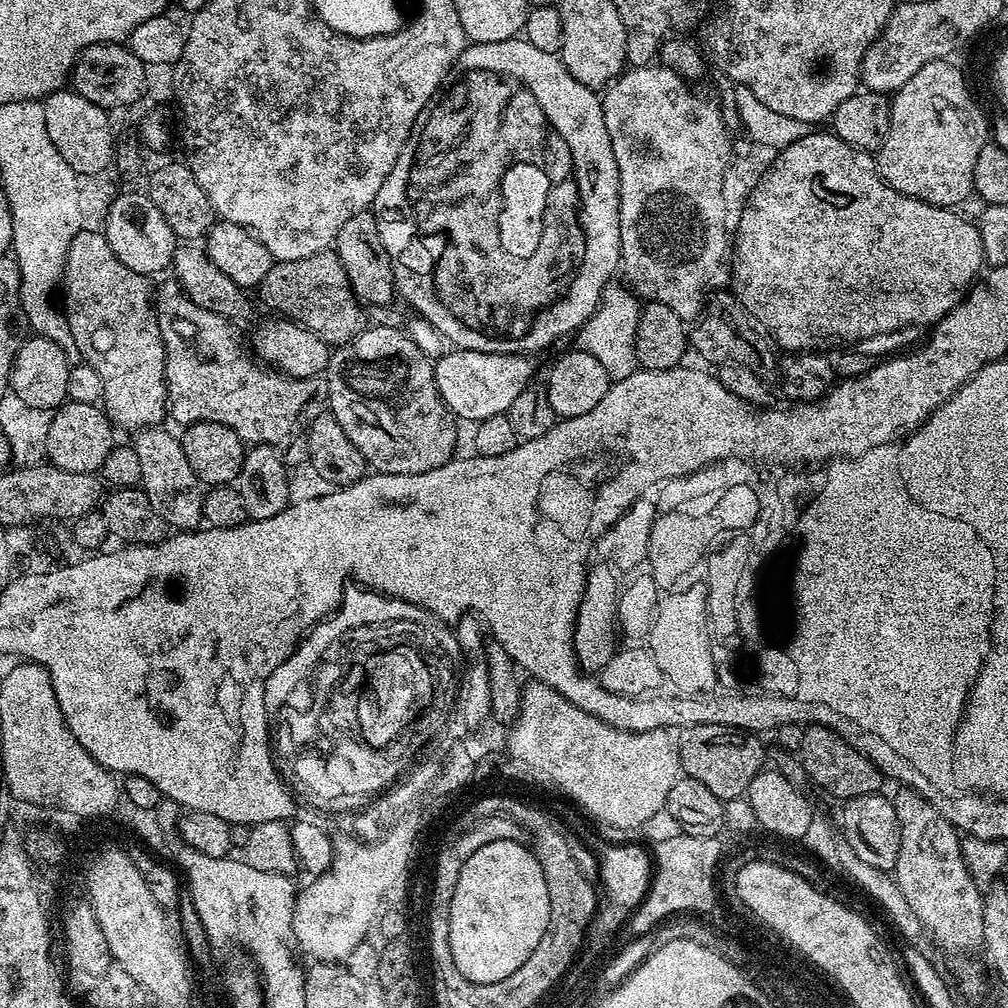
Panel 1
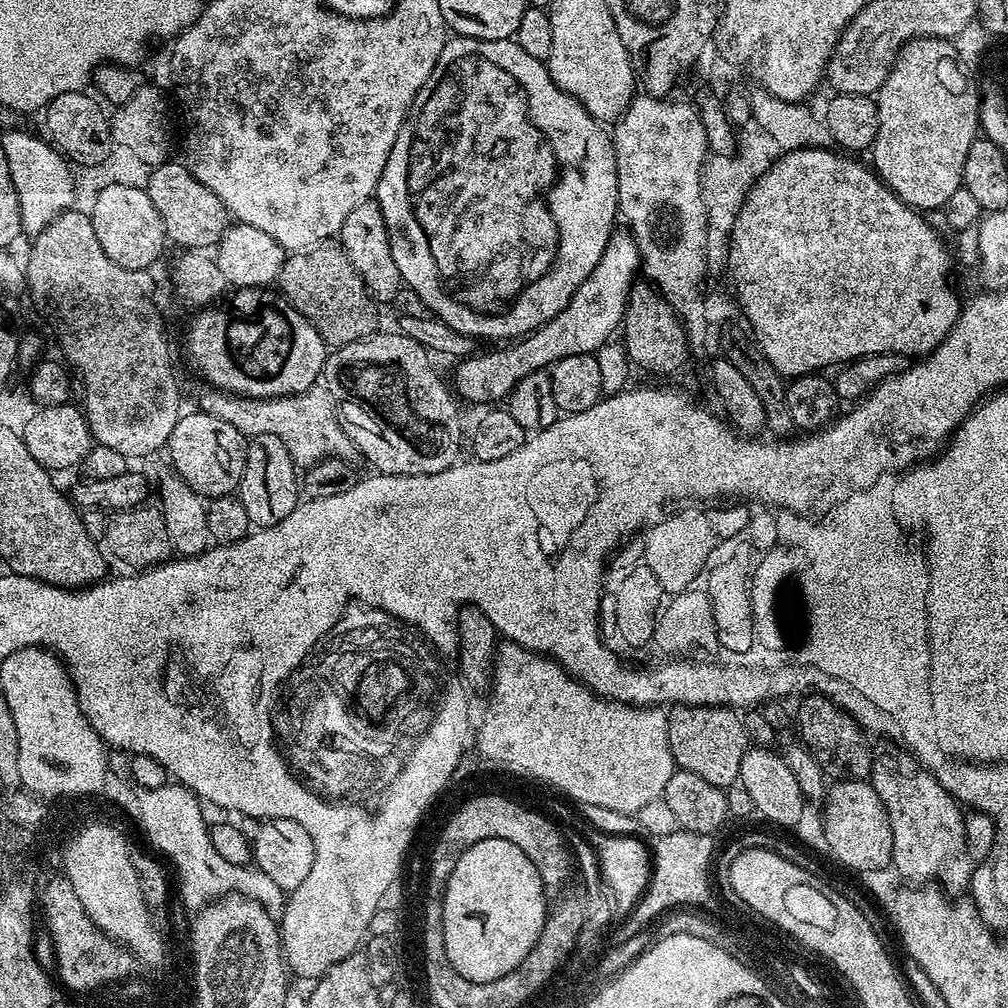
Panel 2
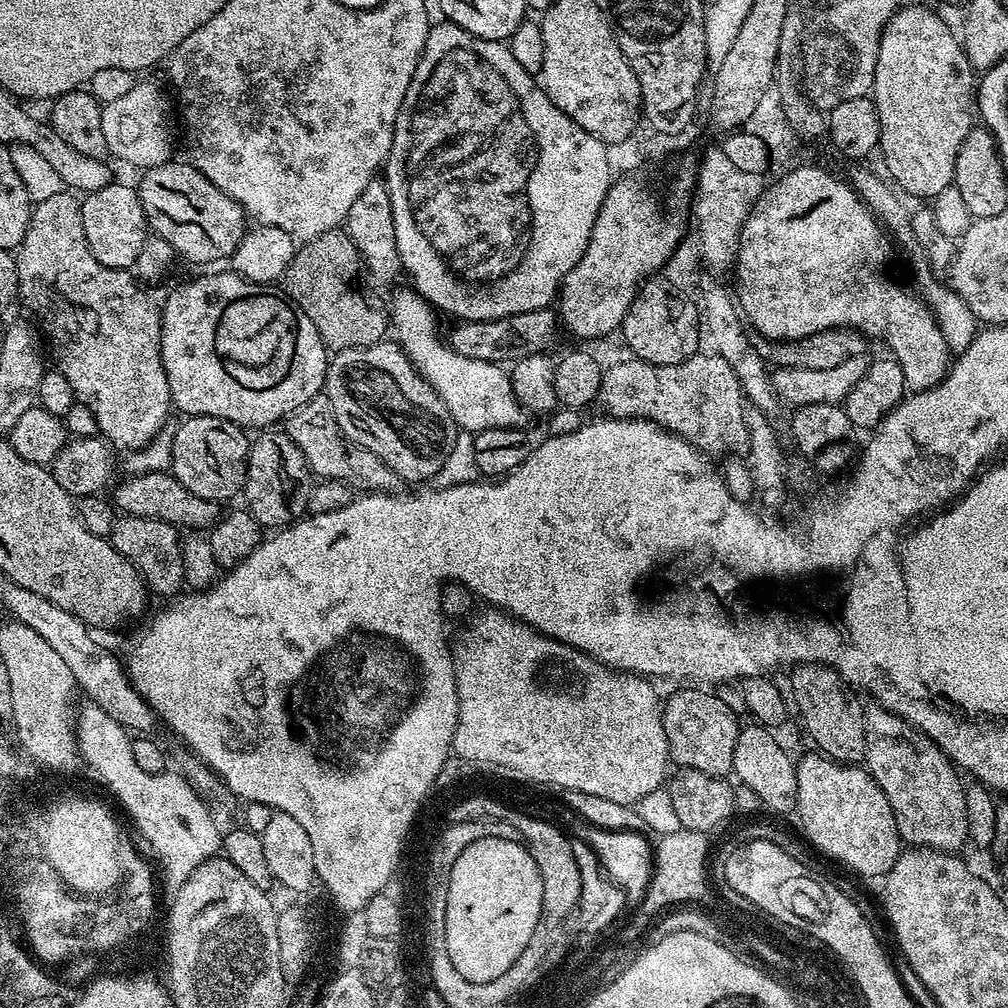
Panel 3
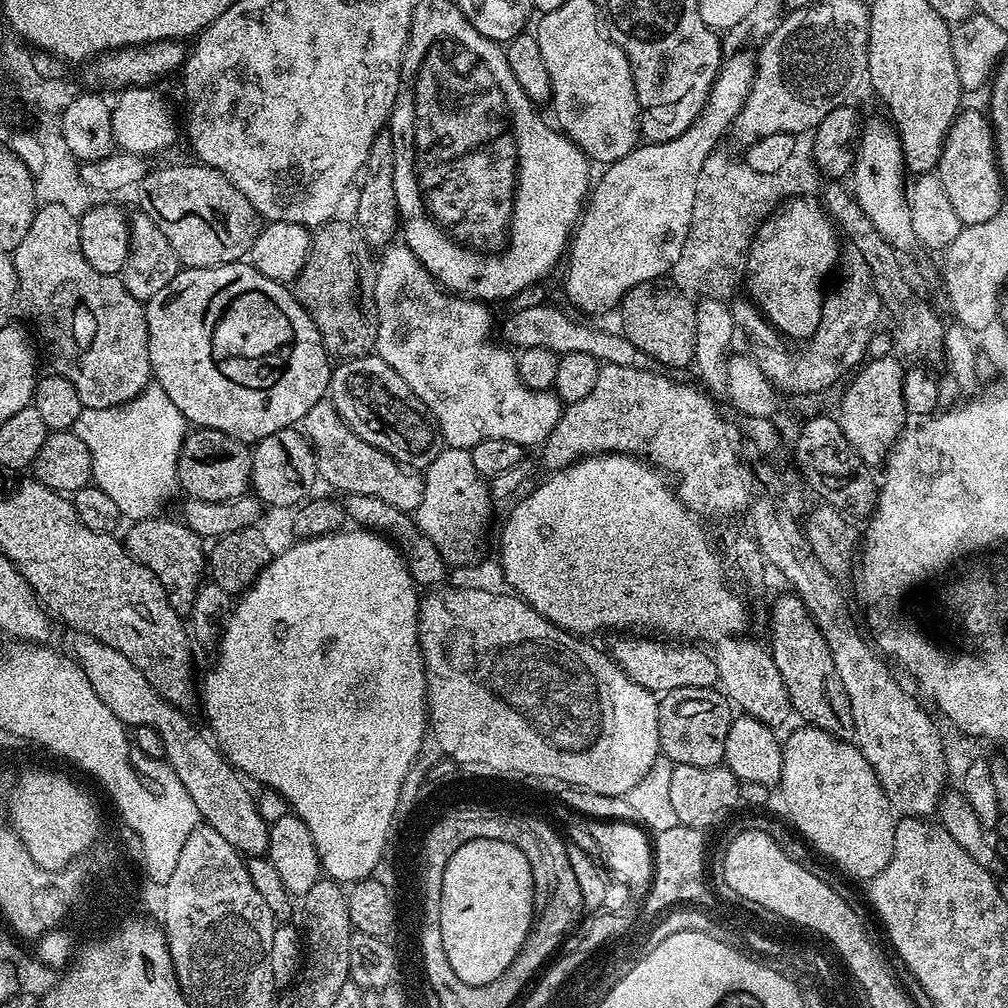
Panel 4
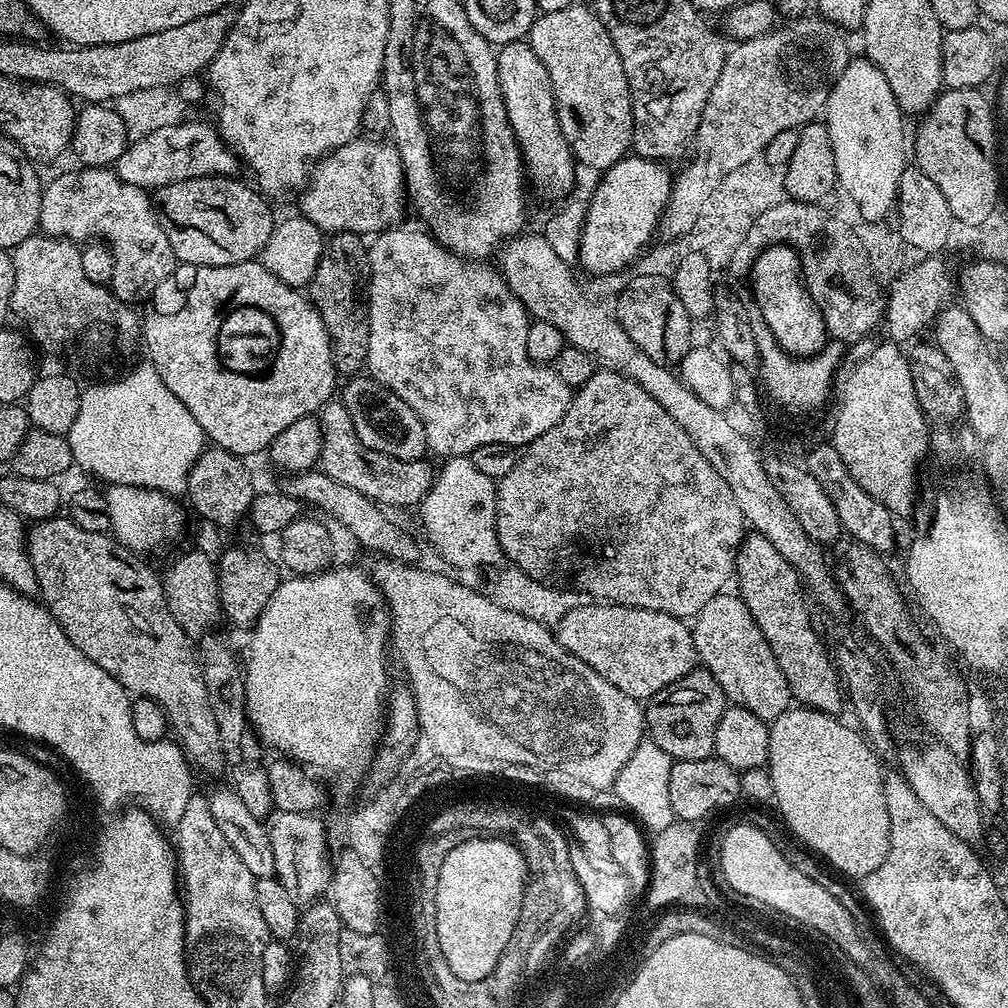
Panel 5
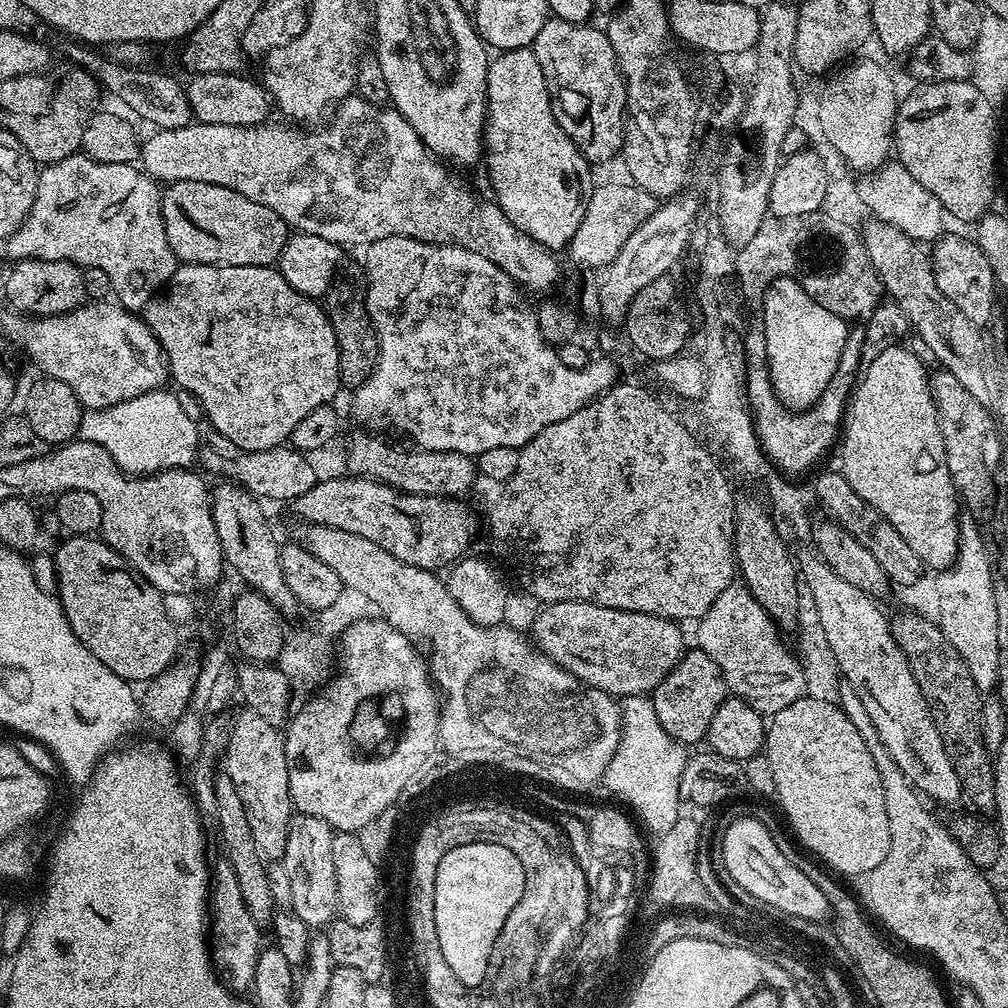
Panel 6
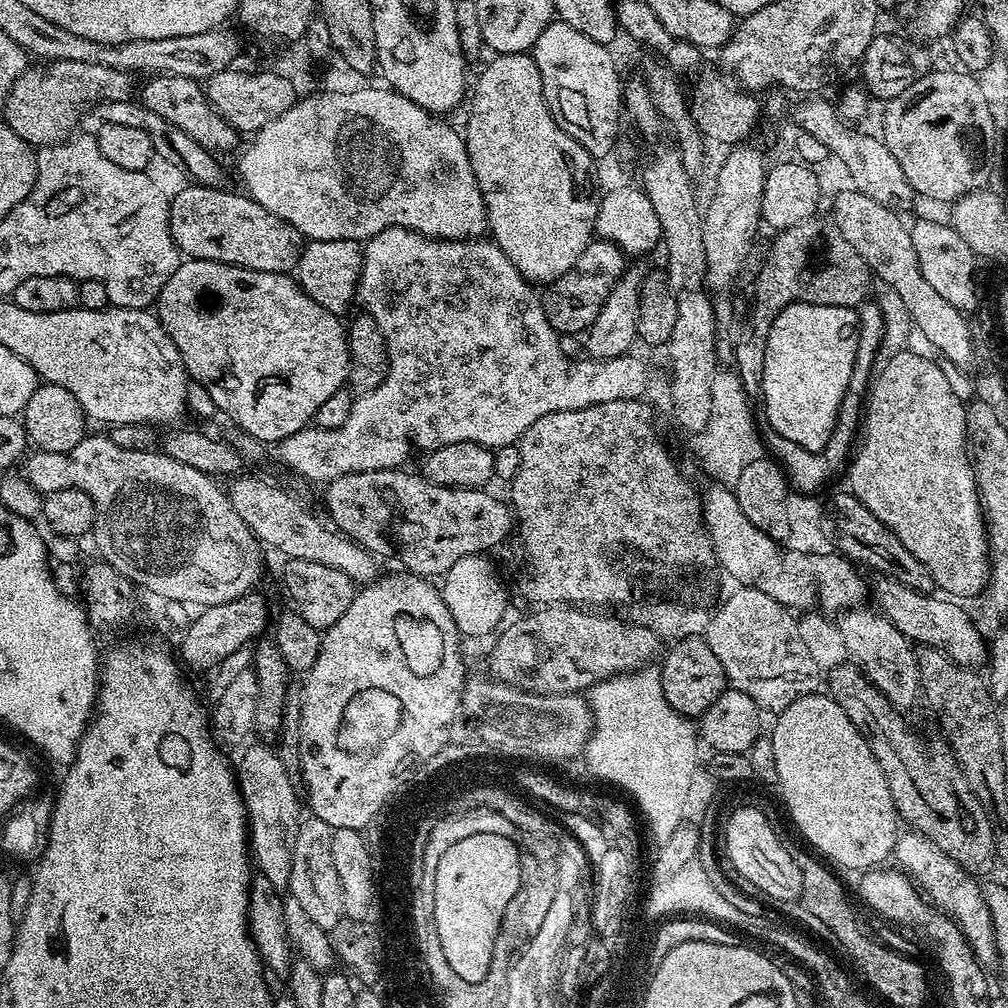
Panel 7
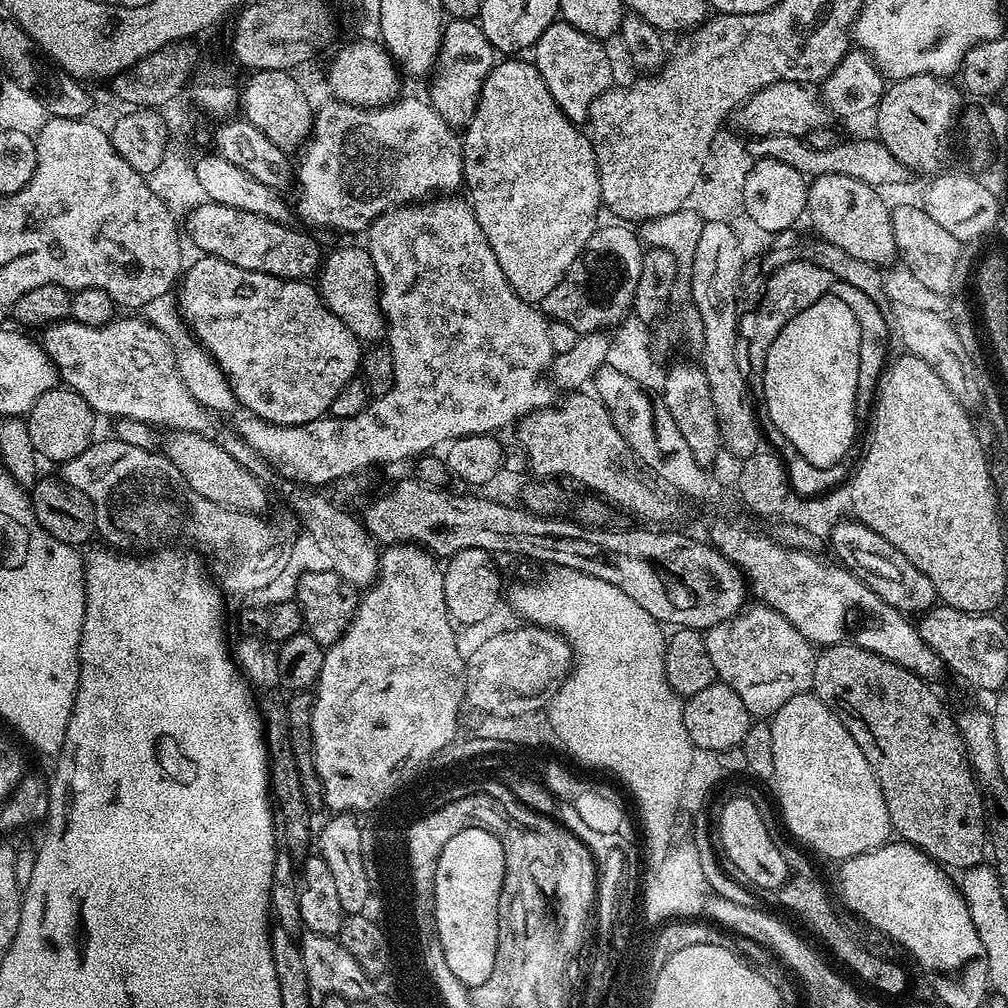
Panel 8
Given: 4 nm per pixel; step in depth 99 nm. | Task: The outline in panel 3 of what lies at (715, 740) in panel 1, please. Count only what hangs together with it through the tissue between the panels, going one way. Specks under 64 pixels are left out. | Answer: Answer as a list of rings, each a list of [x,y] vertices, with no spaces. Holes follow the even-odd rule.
[[[684,686],[681,692],[663,701],[668,759],[681,768],[702,770],[702,774],[724,778],[732,772],[734,746],[738,742],[742,724],[736,721],[739,720],[737,713],[731,712],[722,698],[711,691],[699,690],[696,686]]]

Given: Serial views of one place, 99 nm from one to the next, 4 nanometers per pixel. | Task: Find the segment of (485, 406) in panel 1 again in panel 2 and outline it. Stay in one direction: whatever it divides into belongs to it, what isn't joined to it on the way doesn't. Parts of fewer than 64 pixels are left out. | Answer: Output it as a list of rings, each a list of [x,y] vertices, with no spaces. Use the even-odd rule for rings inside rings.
[[[627,230],[613,231],[612,237],[608,240],[606,250],[602,250],[602,258],[598,258],[598,266],[594,266],[594,270],[590,270],[586,282],[575,291],[571,302],[558,315],[550,318],[550,322],[546,322],[535,332],[528,333],[519,342],[508,342],[503,346],[493,347],[496,348],[493,352],[473,354],[461,359],[455,365],[457,366],[456,388],[454,386],[455,395],[461,401],[464,399],[469,400],[472,404],[488,404],[484,406],[492,406],[508,397],[514,390],[514,386],[518,386],[518,382],[522,382],[522,378],[526,378],[526,374],[551,369],[553,364],[562,362],[562,358],[574,358],[575,354],[597,353],[611,341],[610,336],[621,329],[630,291],[633,288],[634,281],[637,279],[635,276],[638,276],[640,271],[640,255],[632,233]]]

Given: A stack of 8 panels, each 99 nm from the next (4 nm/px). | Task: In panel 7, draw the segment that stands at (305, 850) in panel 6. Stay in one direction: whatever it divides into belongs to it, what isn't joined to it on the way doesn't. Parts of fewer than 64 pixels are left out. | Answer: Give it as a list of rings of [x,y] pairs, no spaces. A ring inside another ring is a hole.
[[[308,818],[301,823],[294,842],[294,862],[290,870],[290,882],[287,891],[306,910],[307,916],[314,921],[314,926],[330,930],[338,922],[346,919],[342,906],[342,882],[338,882],[338,873],[334,870],[334,858],[330,855],[330,838],[333,829],[315,818]]]

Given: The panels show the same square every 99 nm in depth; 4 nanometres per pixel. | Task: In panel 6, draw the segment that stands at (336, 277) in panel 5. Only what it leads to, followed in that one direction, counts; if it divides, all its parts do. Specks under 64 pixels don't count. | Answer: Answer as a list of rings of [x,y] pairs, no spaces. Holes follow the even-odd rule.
[[[337,278],[328,288],[328,293],[322,298],[322,307],[327,314],[334,330],[334,338],[338,342],[338,374],[340,383],[345,389],[360,388],[370,378],[376,368],[376,359],[380,343],[376,337],[376,327],[368,313],[368,301],[365,293],[356,284]]]

